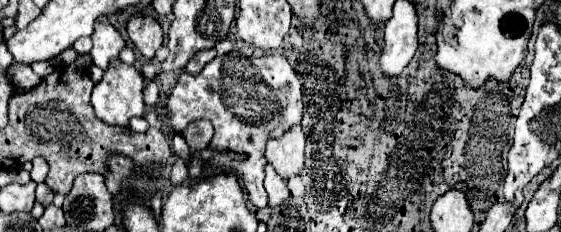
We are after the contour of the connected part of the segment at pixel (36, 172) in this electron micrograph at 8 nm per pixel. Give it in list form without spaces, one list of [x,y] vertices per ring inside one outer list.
[[[36,157],[31,162],[33,164],[30,171],[31,179],[36,183],[44,182],[49,171],[47,162],[41,157]]]

